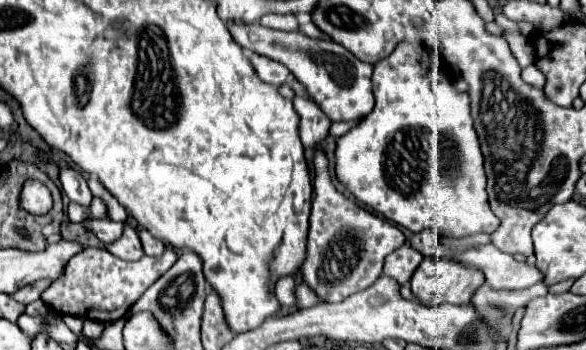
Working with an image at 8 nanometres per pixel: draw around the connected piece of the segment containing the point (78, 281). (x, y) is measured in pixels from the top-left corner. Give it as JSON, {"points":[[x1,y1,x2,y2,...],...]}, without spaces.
{"points":[[87,247,85,253,79,253,77,257,73,257,73,261,69,261,65,277,61,277,61,281,53,281,41,293,41,299,57,313,111,323,125,317,131,305,175,263,175,259,177,253,169,247,165,249,163,257,143,255,139,261,121,261,107,249]]}

